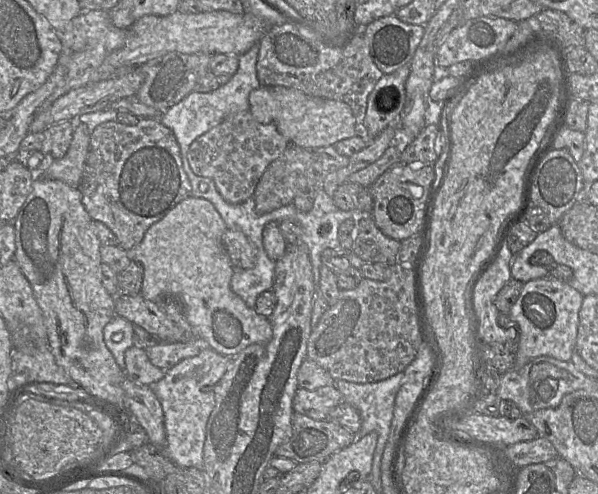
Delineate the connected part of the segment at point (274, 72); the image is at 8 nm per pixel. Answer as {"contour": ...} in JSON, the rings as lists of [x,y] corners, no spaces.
{"contour":[[[284,22],[269,28],[258,43],[256,71],[260,86],[294,88],[309,96],[345,102],[350,106],[356,124],[363,124],[368,95],[383,73],[370,56],[362,30],[346,47],[329,48],[306,29]]]}

